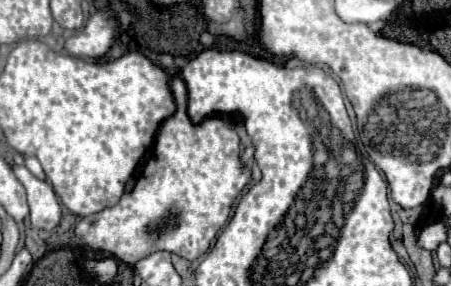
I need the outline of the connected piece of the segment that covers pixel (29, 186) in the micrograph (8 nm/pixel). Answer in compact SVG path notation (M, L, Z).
M15 165L13 171L27 191L31 207L31 225L35 229L45 229L45 231L55 229L61 221L61 207L55 191L49 187L49 183L35 179L25 167Z

